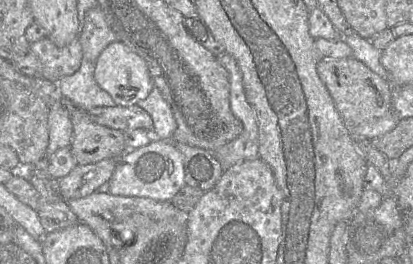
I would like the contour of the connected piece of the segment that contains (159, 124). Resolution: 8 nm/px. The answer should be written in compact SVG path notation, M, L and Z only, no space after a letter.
M153 88L145 99L138 101L137 106L146 111L151 117L153 123L152 135L154 138L165 141L173 139L173 134L176 130L176 121L169 104L164 100L158 89Z

